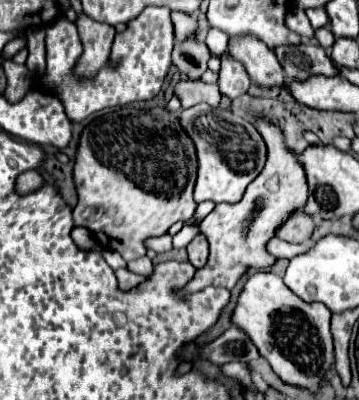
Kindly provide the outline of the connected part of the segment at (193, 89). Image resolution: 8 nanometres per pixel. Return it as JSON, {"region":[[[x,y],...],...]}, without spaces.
{"region":[[[181,79],[173,89],[173,97],[181,101],[183,109],[193,107],[197,103],[209,103],[213,107],[219,105],[217,85],[203,83],[201,79]]]}

